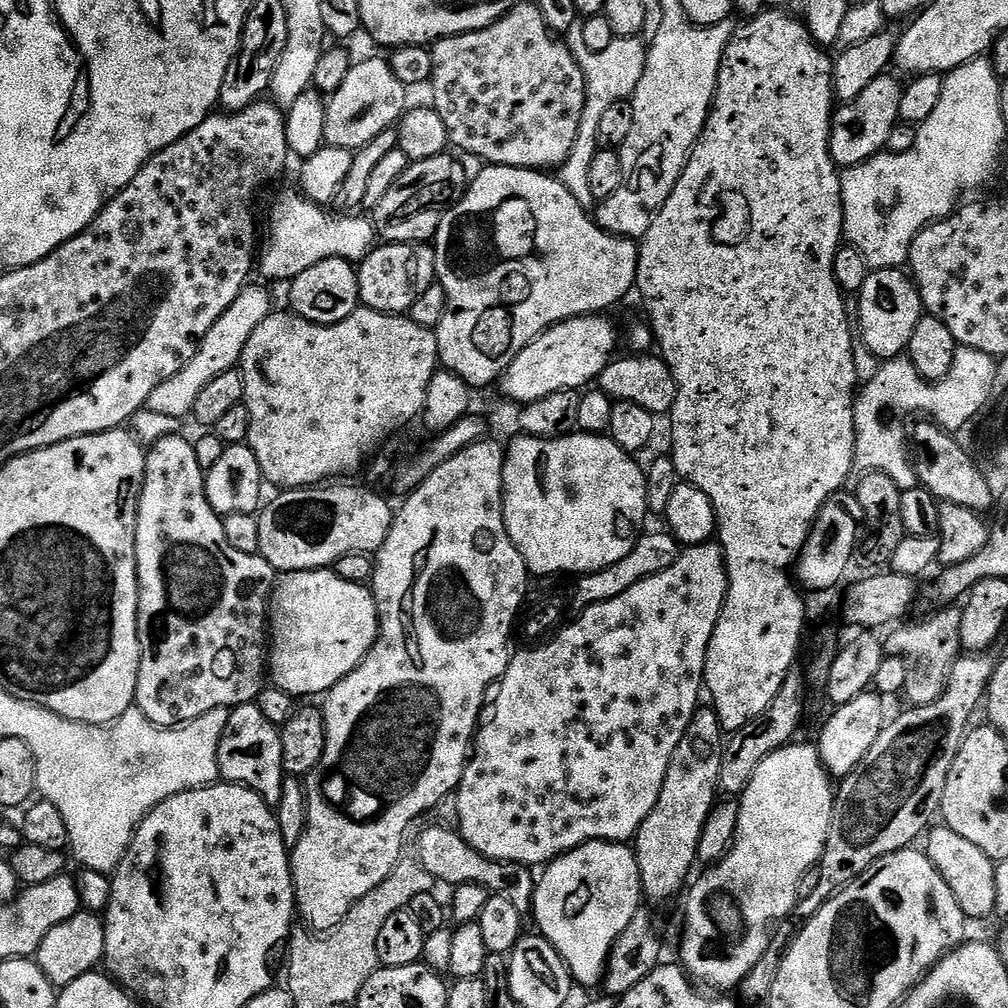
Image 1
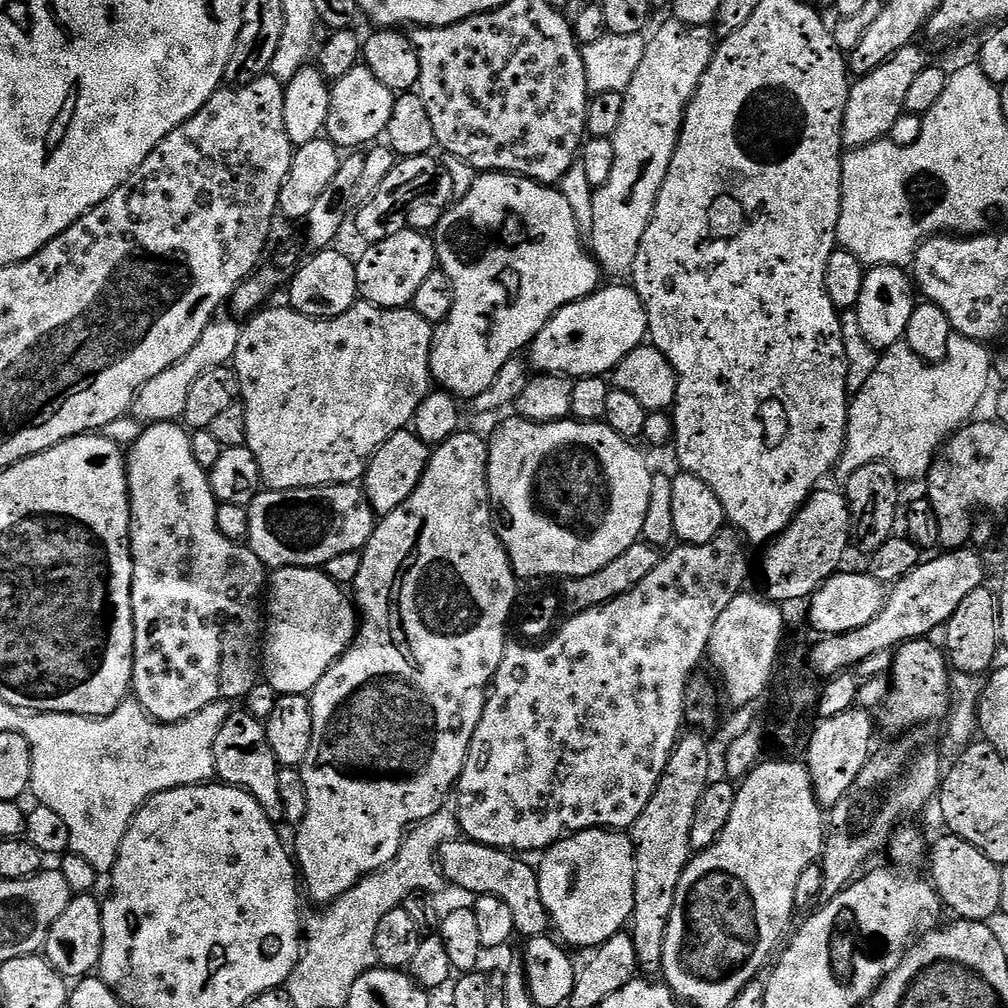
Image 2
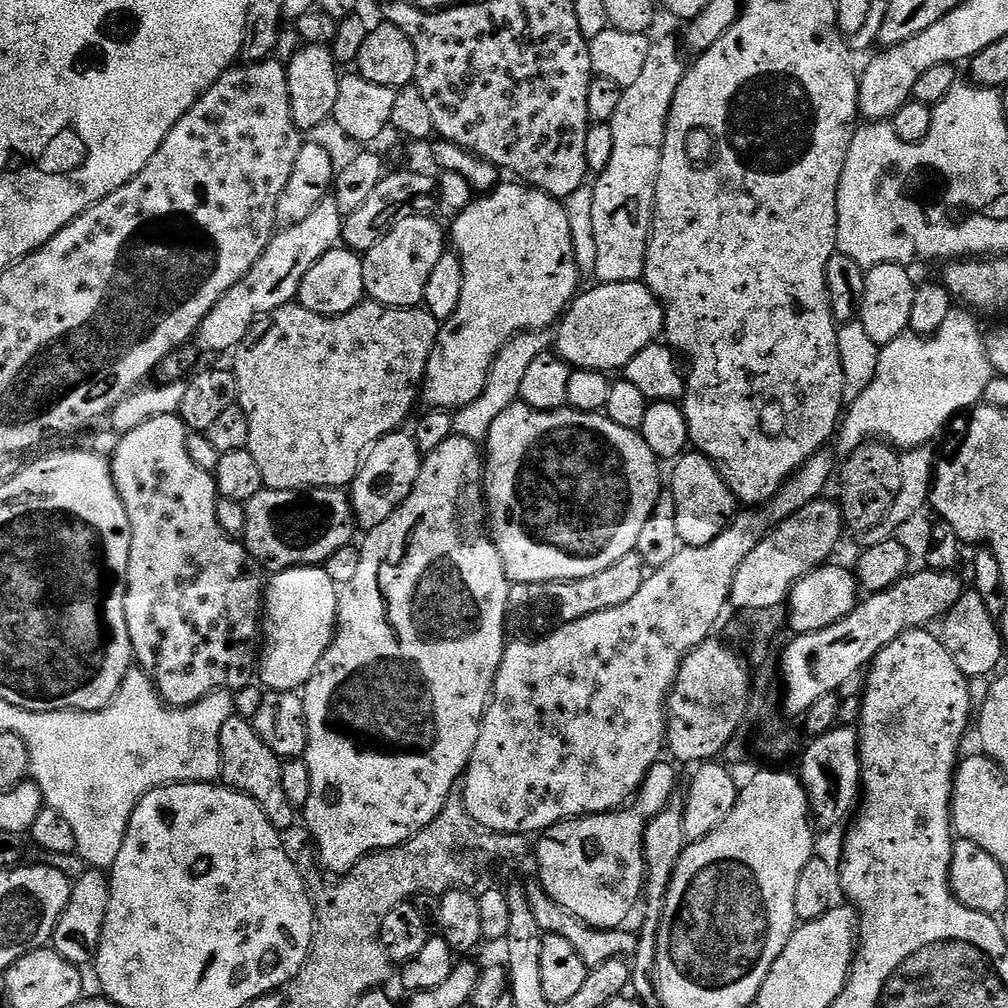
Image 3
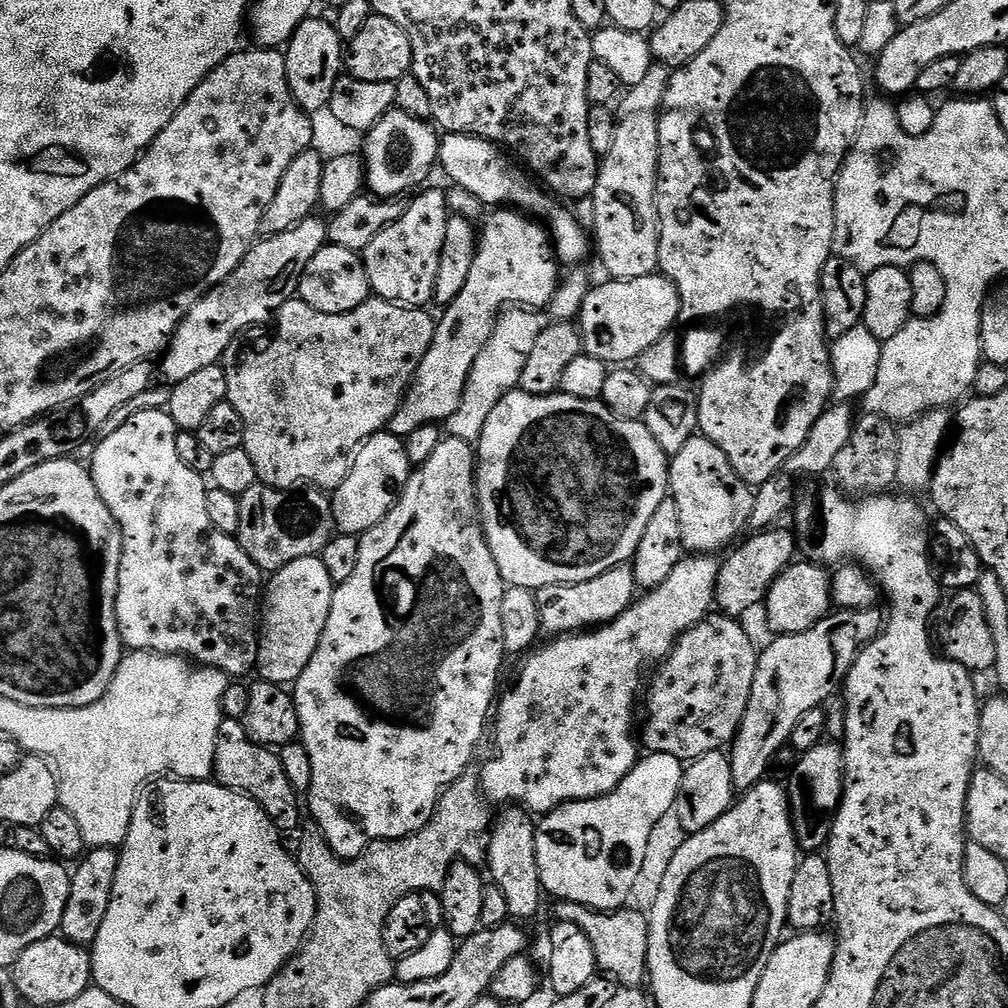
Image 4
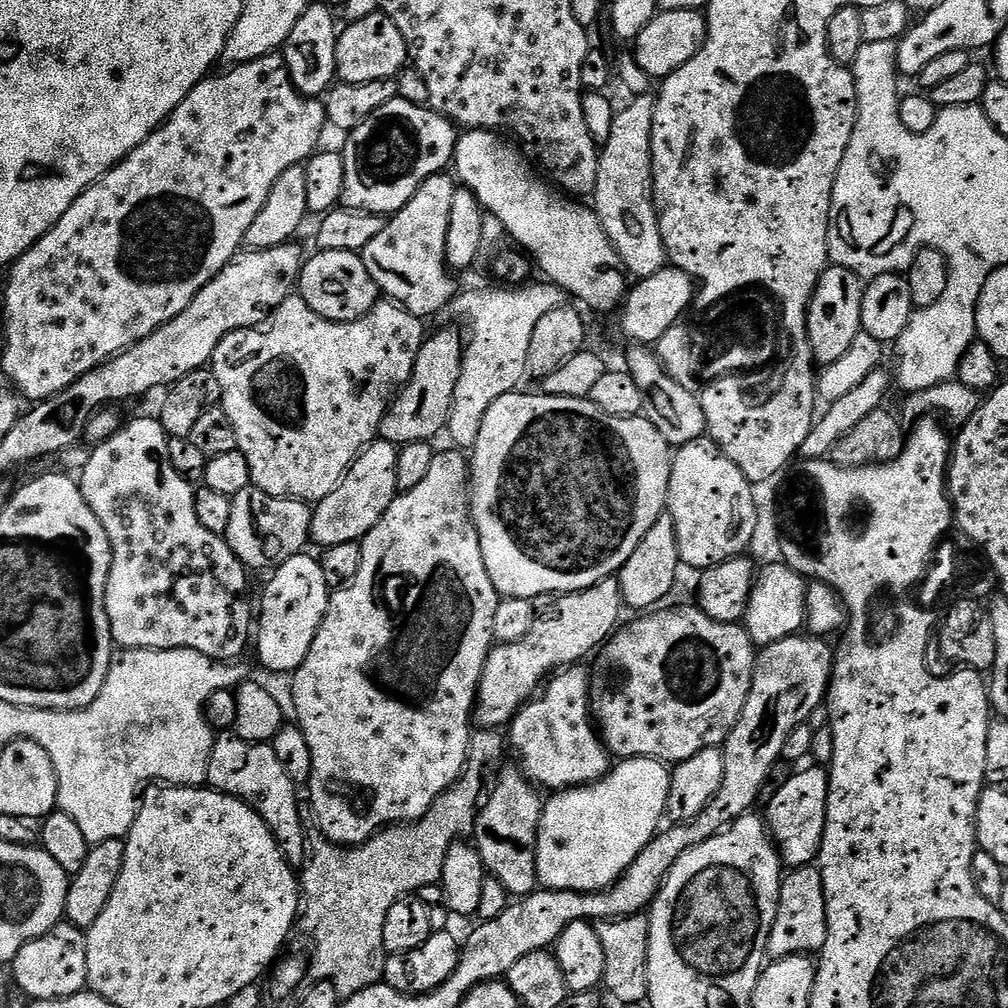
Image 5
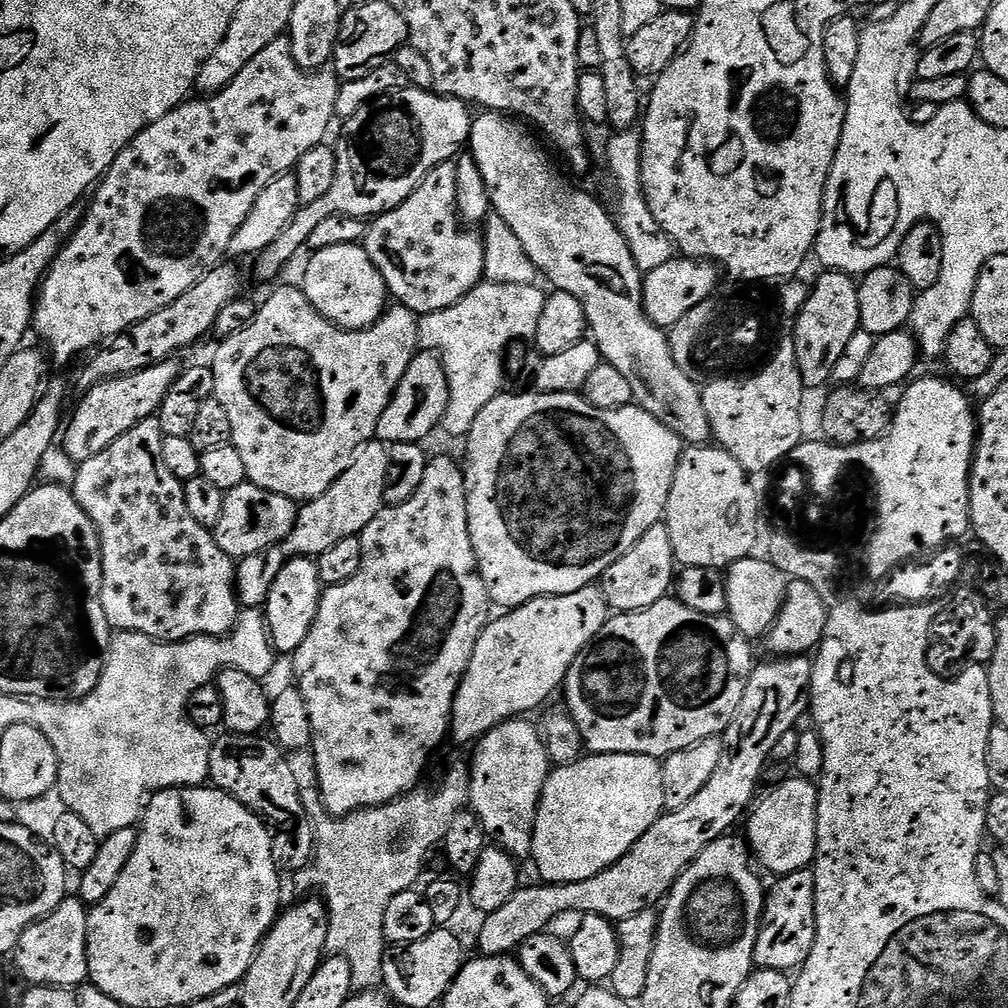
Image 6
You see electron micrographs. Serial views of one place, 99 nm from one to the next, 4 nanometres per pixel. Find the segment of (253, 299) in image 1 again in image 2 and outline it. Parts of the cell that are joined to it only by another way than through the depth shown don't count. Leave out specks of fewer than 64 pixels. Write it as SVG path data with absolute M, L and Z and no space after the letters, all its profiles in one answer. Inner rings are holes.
M235 319L232 320L213 320L206 326L206 330L202 330L202 338L194 342L194 350L190 350L186 358L174 362L174 366L162 370L162 374L155 378L150 378L150 382L146 382L146 386L142 386L142 390L134 398L130 416L143 426L179 421L186 410L186 398L189 397L194 382L198 382L198 378L206 374L206 370L225 367L235 357L241 325Z

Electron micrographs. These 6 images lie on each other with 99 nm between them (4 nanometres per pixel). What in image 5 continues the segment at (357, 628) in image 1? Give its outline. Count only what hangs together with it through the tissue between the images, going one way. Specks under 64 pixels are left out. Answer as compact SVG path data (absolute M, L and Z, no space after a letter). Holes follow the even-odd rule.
M301 554L290 558L271 573L268 585L264 588L264 597L258 600L258 627L254 632L254 652L260 655L260 664L268 672L295 673L298 666L310 654L310 646L322 626L322 618L328 609L330 589L326 577L322 575L322 566L315 555Z

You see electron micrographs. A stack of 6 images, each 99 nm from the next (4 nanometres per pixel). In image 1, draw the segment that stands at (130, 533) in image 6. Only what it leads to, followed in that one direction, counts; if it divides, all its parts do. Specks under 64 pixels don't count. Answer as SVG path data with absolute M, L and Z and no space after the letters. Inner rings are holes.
M184 434L162 437L156 444L151 445L147 449L144 461L146 462L146 470L144 471L144 485L140 491L140 505L138 506L138 514L136 515L136 573L138 574L138 582L140 583L140 593L138 594L138 638L140 639L140 665L138 666L138 686L136 687L135 707L140 709L142 715L152 724L156 724L159 728L179 728L182 724L190 724L202 714L206 714L210 710L218 710L219 708L234 709L239 704L251 704L259 701L260 691L266 686L266 637L270 632L270 597L273 587L278 579L276 569L270 566L270 562L266 562L266 558L259 554L242 554L242 550L230 546L230 541L226 539L226 530L224 522L218 513L210 506L210 502L206 498L206 486L204 485L204 477L206 470L202 466L198 466L198 457L194 455L194 443L191 439L187 440Z

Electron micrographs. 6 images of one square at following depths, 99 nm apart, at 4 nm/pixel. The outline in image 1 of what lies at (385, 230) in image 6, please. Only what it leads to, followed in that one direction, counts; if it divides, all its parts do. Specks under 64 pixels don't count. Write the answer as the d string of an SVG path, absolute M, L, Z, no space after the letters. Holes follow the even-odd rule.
M381 243L359 261L358 290L363 307L393 314L407 313L409 308L436 279L436 253L427 243Z

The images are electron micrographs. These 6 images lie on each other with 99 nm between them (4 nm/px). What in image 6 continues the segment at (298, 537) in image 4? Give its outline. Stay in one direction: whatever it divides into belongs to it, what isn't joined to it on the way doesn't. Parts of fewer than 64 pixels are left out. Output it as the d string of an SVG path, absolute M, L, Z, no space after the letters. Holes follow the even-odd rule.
M247 482L242 486L234 486L234 490L224 494L222 518L218 518L218 526L214 530L218 546L233 558L264 552L275 544L281 544L290 534L290 530L294 530L297 511L297 501L282 494L262 490L258 485Z

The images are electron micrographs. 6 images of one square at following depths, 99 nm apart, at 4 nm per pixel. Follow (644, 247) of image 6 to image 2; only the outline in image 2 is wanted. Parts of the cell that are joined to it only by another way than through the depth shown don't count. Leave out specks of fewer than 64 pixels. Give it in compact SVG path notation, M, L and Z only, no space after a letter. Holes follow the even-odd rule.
M668 18L668 21L650 36L646 54L642 54L642 62L638 65L638 70L634 70L630 86L623 92L622 122L618 122L618 130L610 137L614 146L614 171L610 173L610 182L592 193L594 226L590 237L590 251L607 275L609 272L610 275L616 276L612 278L627 277L634 266L634 258L638 258L638 246L642 246L642 238L652 221L656 199L670 170L670 158L674 158L684 112L698 90L698 82L702 82L702 74L706 74L712 61L714 39L712 40L711 31L713 32L713 29L708 26L684 24L681 20Z

